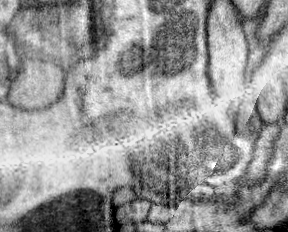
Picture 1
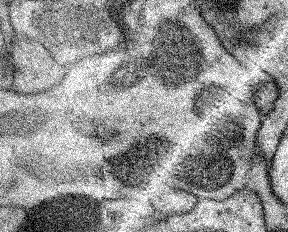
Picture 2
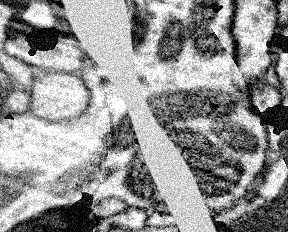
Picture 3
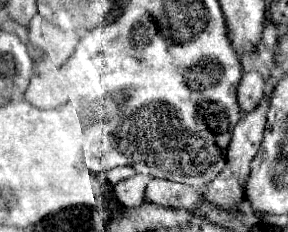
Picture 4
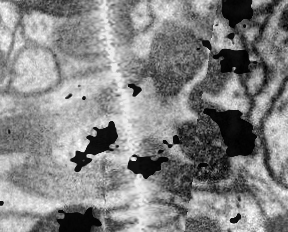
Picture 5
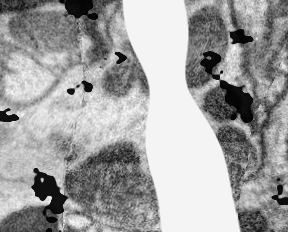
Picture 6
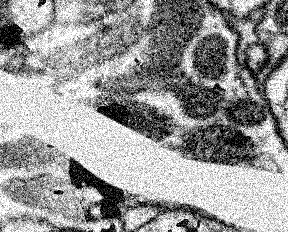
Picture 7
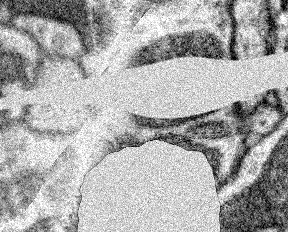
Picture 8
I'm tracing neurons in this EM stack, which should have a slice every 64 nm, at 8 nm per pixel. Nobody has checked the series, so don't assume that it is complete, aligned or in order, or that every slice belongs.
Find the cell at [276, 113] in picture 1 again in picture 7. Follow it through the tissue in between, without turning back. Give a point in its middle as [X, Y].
[257, 54]

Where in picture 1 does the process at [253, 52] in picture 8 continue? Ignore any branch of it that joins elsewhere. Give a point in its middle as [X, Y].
[228, 49]

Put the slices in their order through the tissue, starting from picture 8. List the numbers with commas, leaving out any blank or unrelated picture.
8, 3, 1, 4, 6, 2, 5, 7

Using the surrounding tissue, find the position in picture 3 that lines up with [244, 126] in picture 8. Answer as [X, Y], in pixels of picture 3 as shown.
[263, 140]

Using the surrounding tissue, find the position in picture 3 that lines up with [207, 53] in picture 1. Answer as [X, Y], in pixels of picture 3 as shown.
[233, 10]

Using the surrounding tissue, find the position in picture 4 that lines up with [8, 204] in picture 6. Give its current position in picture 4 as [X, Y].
[44, 203]

